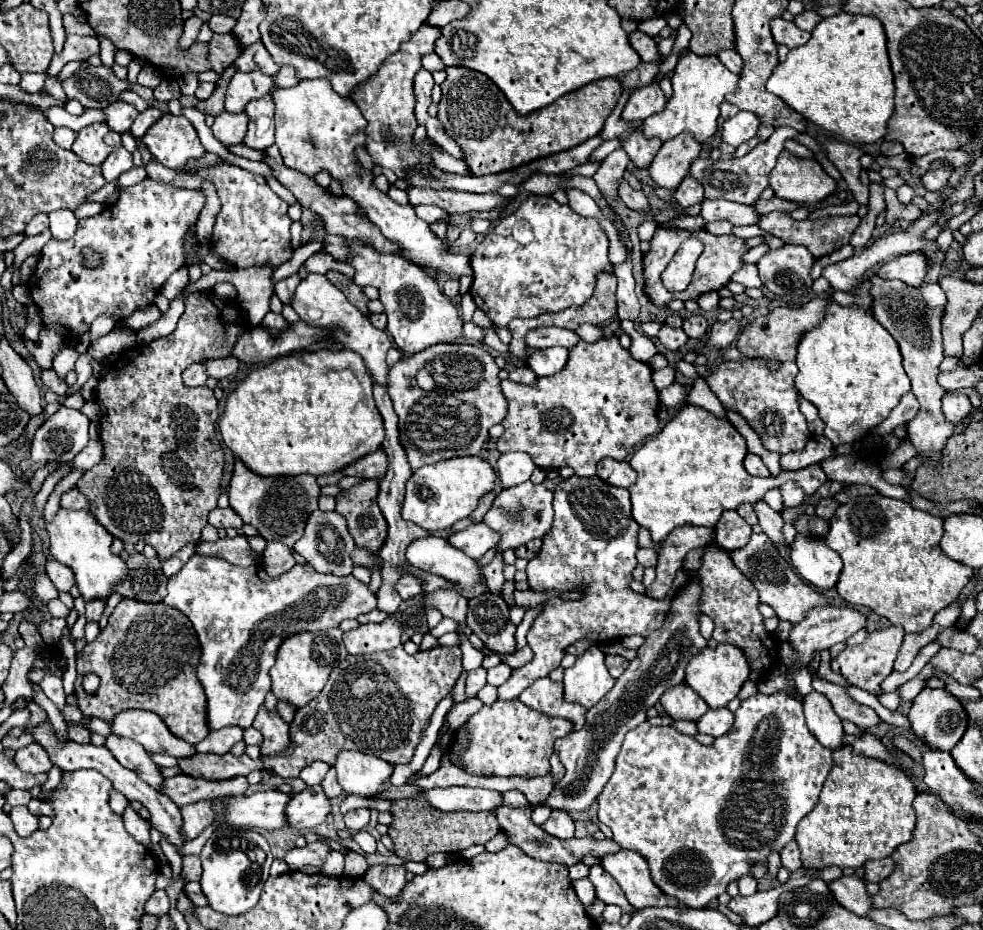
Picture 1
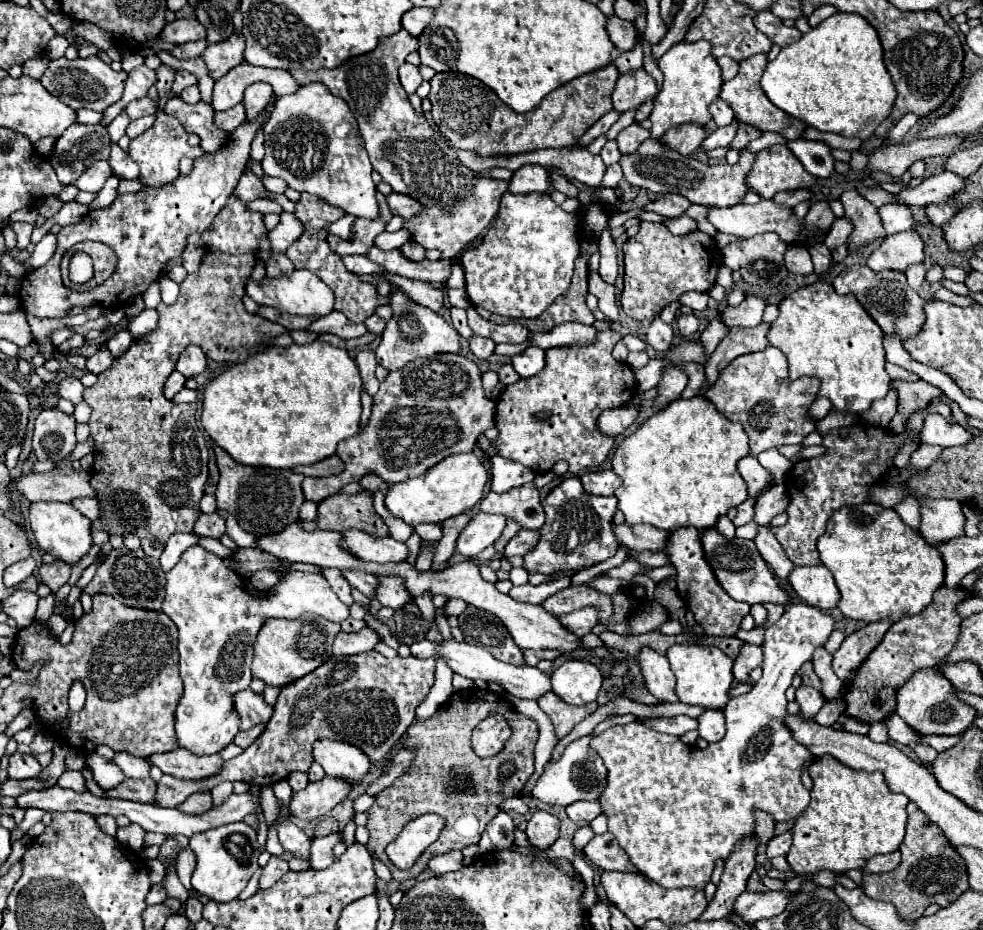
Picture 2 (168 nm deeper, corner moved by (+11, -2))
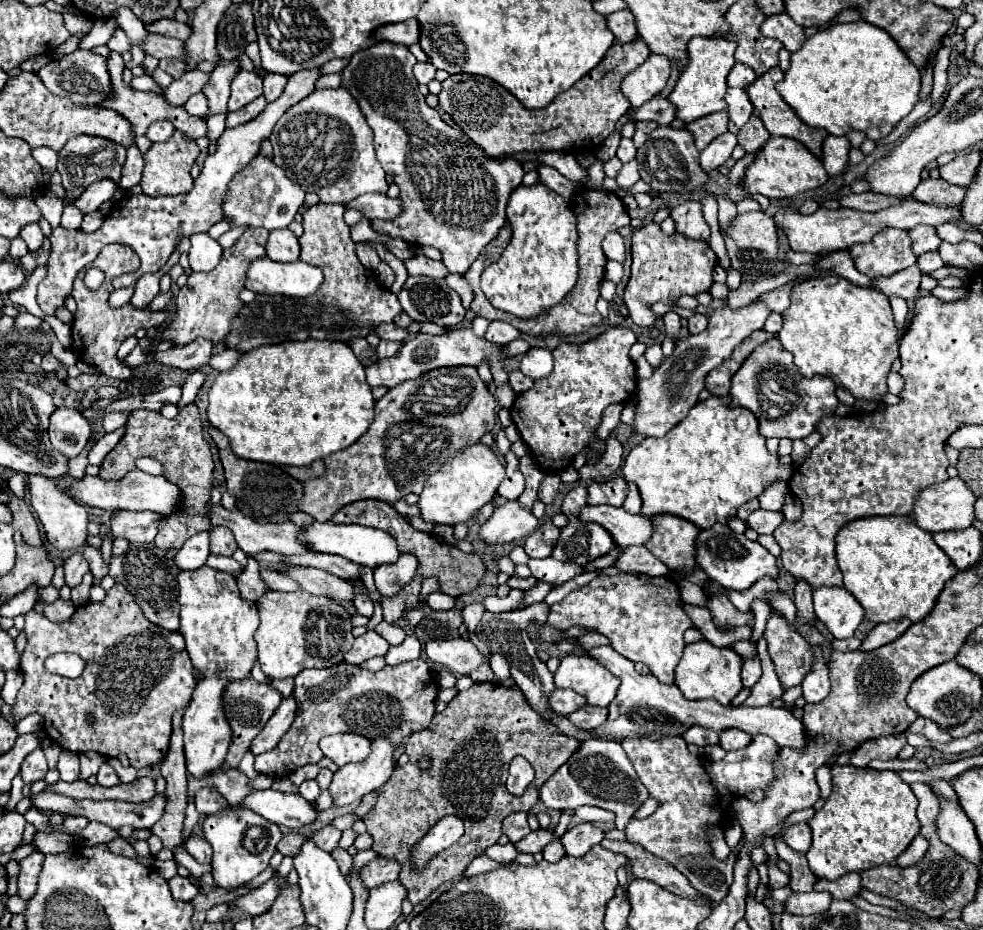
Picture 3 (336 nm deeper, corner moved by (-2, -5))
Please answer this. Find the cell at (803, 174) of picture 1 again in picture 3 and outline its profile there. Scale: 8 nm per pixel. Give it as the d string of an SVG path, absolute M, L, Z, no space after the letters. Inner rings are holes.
M771 137L769 143L757 153L757 159L745 171L745 189L749 193L761 193L769 199L787 199L803 191L821 187L827 181L823 163L799 141L789 137Z

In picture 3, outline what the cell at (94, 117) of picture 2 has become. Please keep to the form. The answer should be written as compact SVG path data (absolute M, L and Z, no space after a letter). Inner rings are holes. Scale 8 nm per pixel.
M129 145L127 147L127 161L123 165L123 175L119 179L119 187L131 189L133 185L137 185L141 181L141 173L143 173L143 155L135 145Z

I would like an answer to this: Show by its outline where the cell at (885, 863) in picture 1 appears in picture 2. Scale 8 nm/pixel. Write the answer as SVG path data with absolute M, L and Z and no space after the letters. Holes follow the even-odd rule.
M892 852L892 854L880 854L880 856L874 856L872 860L868 860L866 868L868 872L890 872L894 870L896 866L900 864L900 852Z

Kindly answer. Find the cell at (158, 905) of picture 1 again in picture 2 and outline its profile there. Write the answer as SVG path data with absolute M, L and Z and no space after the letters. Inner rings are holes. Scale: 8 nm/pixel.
M154 884L150 894L148 894L148 898L146 898L146 902L148 904L162 904L166 898L168 898L168 894L164 892L164 886L162 884Z

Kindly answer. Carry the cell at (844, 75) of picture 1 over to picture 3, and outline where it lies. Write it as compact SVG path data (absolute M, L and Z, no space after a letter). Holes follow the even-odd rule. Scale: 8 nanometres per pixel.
M867 21L817 31L791 55L791 67L785 71L785 79L777 83L777 93L809 127L821 127L831 135L863 131L871 141L887 137L911 113L919 89L919 69L909 63L889 33Z

